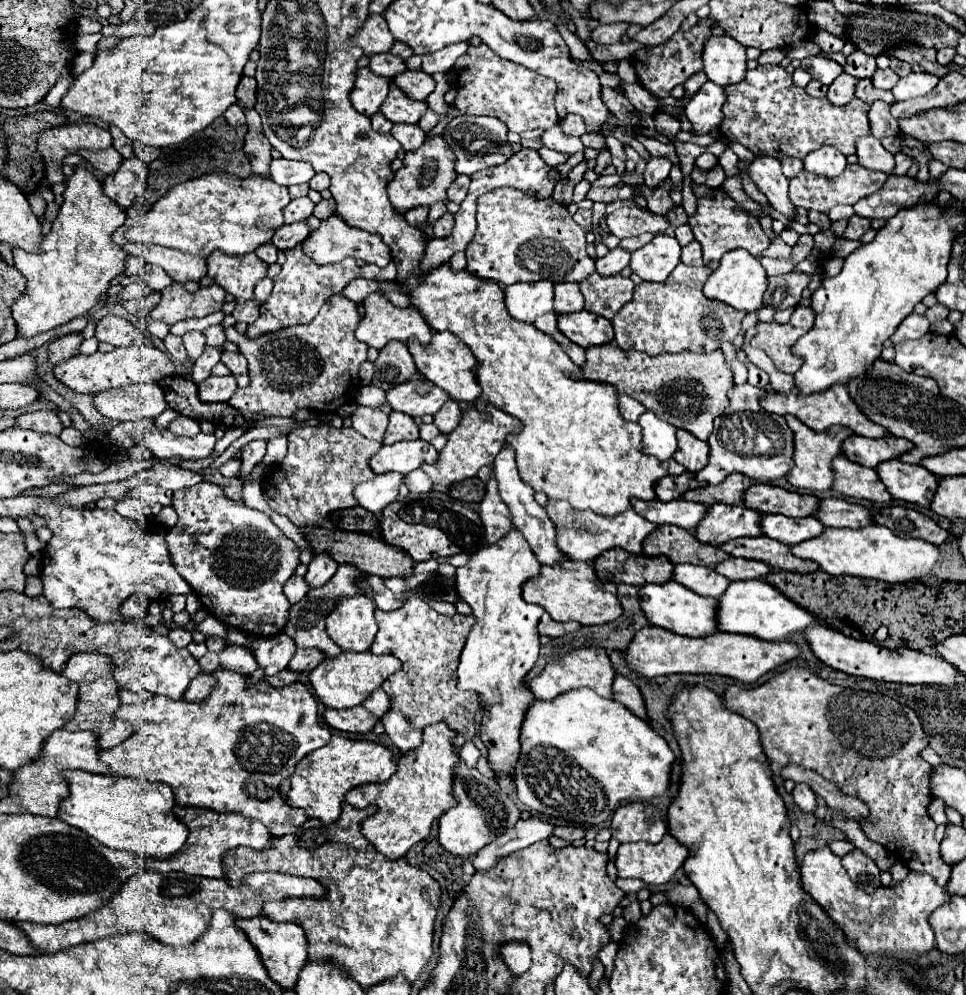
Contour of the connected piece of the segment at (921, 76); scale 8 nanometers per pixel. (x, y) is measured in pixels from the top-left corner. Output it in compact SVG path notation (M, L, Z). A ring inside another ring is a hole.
M910 72L908 76L898 80L898 84L892 88L892 94L896 96L896 100L926 96L928 92L934 90L936 84L938 84L938 78L928 72Z

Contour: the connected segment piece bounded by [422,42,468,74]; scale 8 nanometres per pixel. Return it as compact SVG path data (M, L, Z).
M454 42L442 48L440 52L432 52L428 56L422 56L422 70L426 74L436 74L436 72L448 72L452 70L454 62L468 50L468 42Z

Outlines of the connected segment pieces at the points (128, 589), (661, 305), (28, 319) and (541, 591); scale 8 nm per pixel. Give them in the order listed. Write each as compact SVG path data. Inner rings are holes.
M48 500L38 506L38 516L46 520L46 526L52 532L52 538L44 550L40 580L44 584L42 596L54 604L54 608L80 608L96 622L122 622L127 619L120 614L120 606L134 592L142 592L152 600L164 600L172 594L192 594L192 588L170 562L164 540L168 530L162 524L142 528L138 522L122 518L116 510L62 506Z
M678 264L666 282L638 284L634 290L632 302L628 302L612 320L616 344L622 350L638 350L638 352L646 352L650 356L658 356L658 354L666 354L666 352L684 352L684 350L704 354L704 352L716 350L720 346L720 342L724 342L724 340L732 342L740 334L740 322L746 316L746 312L728 308L728 304L722 304L718 300L708 300L702 294L702 286L708 280L710 272L712 270L706 266L704 268L690 268L690 266Z
M86 166L74 168L62 196L64 202L52 222L52 230L40 242L40 252L14 248L14 266L24 274L26 290L16 298L12 316L24 338L86 314L98 302L98 296L106 294L110 280L124 272L128 254L112 242L114 230L126 220L124 208L104 196L102 182Z
M564 560L564 564L552 564L552 568L542 566L540 574L522 586L522 598L532 604L540 604L552 620L556 622L580 622L582 626L608 624L622 614L622 606L616 596L614 582L598 580L592 564Z

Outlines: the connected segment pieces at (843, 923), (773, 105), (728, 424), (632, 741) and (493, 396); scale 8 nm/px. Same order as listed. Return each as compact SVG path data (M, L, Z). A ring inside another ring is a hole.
M818 848L804 856L802 866L802 886L816 904L844 930L850 942L858 946L862 954L876 952L914 952L924 954L935 946L935 934L928 924L928 916L940 908L950 896L940 888L932 876L922 872L912 872L896 886L878 888L872 896L862 892L848 878L846 868L840 864L840 858L832 854L832 850Z
M764 64L756 70L748 70L742 82L726 86L724 92L726 102L722 112L726 118L720 132L732 142L740 142L756 156L804 158L820 146L834 146L848 156L856 152L856 138L870 134L868 104L854 98L846 106L834 106L828 98L812 98L804 88L792 82L792 76L782 64Z
M750 384L734 386L728 390L728 408L714 420L714 430L708 436L708 464L696 472L696 480L708 484L720 484L728 472L740 472L752 480L776 480L786 476L792 468L794 456L794 440L792 430L788 428L784 416L770 414L760 406L760 396L764 388L756 388Z
M580 688L580 690L570 690L564 692L560 696L556 696L554 700L534 700L530 704L530 708L526 710L522 728L520 728L520 744L522 744L522 754L518 758L516 764L516 790L518 790L518 798L530 808L532 814L540 814L544 818L554 818L554 820L564 820L570 824L580 824L580 826L608 826L612 814L616 812L616 808L620 808L622 804L626 804L628 800L632 802L642 802L642 800L650 800L656 796L662 796L668 790L670 784L670 766L674 762L674 754L668 748L666 740L662 736L658 736L650 724L646 720L640 720L638 716L634 716L632 712L628 712L628 708L624 708L622 704L618 704L616 700L606 700L600 698L596 692L592 692L590 688Z
M444 262L444 264L440 264L438 268L434 268L432 272L428 272L426 276L420 276L420 284L408 292L408 298L410 298L410 306L416 308L420 314L424 314L424 320L426 320L426 324L428 324L432 330L436 330L436 332L448 330L448 332L456 334L456 336L472 350L472 354L474 354L476 360L478 360L478 366L474 368L476 380L478 380L480 388L482 388L482 394L480 394L478 402L482 402L482 404L490 402L490 404L494 404L498 410L516 416L516 418L524 424L522 432L518 432L518 434L514 434L514 436L508 438L508 444L510 444L510 446L514 448L514 452L516 452L518 472L520 472L520 476L522 476L524 482L528 482L534 490L546 492L546 496L552 498L552 500L566 500L566 502L570 502L570 504L572 504L574 508L578 508L578 510L594 510L596 514L602 514L602 516L614 516L616 512L624 512L624 510L632 508L632 504L630 504L630 498L632 498L632 496L642 498L642 500L654 500L654 498L656 498L656 494L654 494L654 484L656 484L656 480L664 478L668 472L664 472L664 468L660 466L660 462L658 462L656 458L646 456L646 454L640 452L640 426L638 426L638 422L628 422L628 420L624 420L624 418L620 416L620 412L618 412L618 392L616 392L616 388L612 388L610 384L602 384L602 382L592 382L592 380L580 378L580 376L578 376L578 374L580 374L580 368L578 368L576 364L572 364L572 360L562 352L560 344L556 344L548 334L540 332L534 324L530 324L530 322L520 322L520 320L516 320L516 318L512 318L512 316L508 314L506 304L504 304L504 292L502 292L502 288L500 288L498 284L494 284L494 282L484 282L484 280L480 280L480 278L474 278L474 276L470 276L466 270L454 272L454 270L450 268L450 264Z

